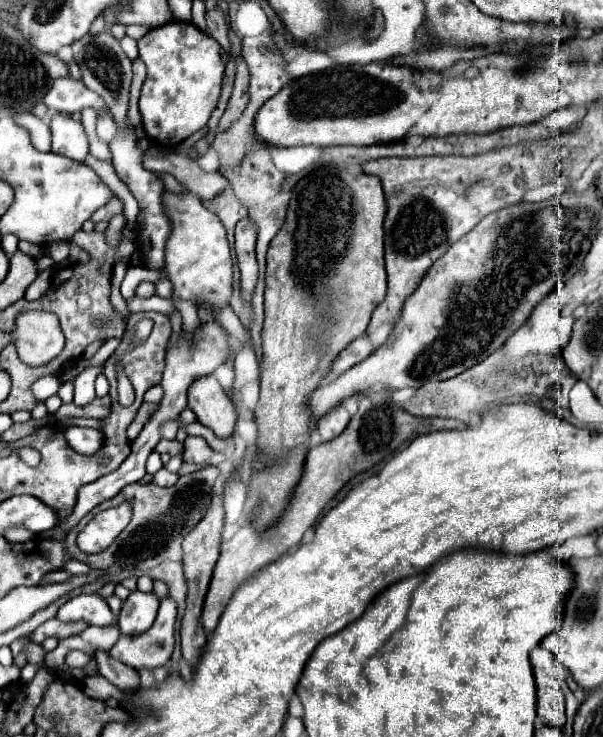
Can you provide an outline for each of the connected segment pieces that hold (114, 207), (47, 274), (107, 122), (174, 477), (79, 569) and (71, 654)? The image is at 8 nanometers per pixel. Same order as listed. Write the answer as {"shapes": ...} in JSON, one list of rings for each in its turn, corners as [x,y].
{"shapes":[[[[112,197],[110,203],[106,203],[104,207],[100,207],[100,209],[92,215],[92,221],[94,221],[94,223],[96,223],[96,221],[102,221],[102,219],[110,221],[110,217],[116,215],[116,213],[122,213],[122,203],[120,203],[120,199]]],[[[50,269],[40,271],[40,273],[38,273],[38,279],[34,279],[34,283],[28,285],[24,299],[26,299],[26,301],[36,301],[36,299],[40,299],[40,297],[48,291],[50,279],[52,279],[52,271],[50,271]]],[[[110,117],[98,119],[98,129],[96,129],[96,133],[98,133],[98,139],[100,139],[100,141],[110,143],[112,137],[118,135],[118,131],[120,131],[120,127],[114,125],[114,119],[110,119]]],[[[160,469],[156,475],[154,475],[154,483],[158,485],[158,487],[172,487],[176,481],[178,481],[178,473],[170,473],[168,469]]],[[[70,559],[66,565],[64,565],[66,571],[70,571],[72,575],[88,575],[90,573],[90,567],[82,561],[76,561],[76,559]]],[[[68,651],[66,653],[66,665],[68,667],[86,667],[90,663],[90,655],[84,655],[84,651]]]]}

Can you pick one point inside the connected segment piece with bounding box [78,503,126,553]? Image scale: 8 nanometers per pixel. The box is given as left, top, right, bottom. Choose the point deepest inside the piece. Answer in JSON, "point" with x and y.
{"point":[106,526]}

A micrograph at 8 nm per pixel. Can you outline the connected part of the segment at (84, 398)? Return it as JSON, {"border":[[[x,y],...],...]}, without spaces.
{"border":[[[104,365],[88,367],[76,377],[76,389],[74,389],[74,403],[76,405],[84,407],[84,405],[92,403],[92,399],[96,399],[96,395],[94,395],[94,379],[104,371],[102,367]]]}

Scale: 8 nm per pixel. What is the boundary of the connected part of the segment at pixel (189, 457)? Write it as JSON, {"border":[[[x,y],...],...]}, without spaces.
{"border":[[[186,437],[184,441],[184,461],[186,463],[196,463],[196,465],[220,465],[224,461],[222,453],[214,453],[206,439],[202,437]]]}

